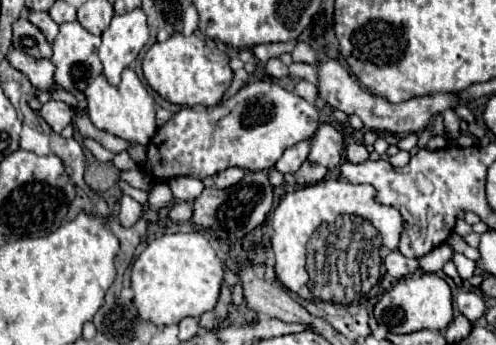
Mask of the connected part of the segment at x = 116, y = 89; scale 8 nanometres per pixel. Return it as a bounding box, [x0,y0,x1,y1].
[85,68,157,144]

